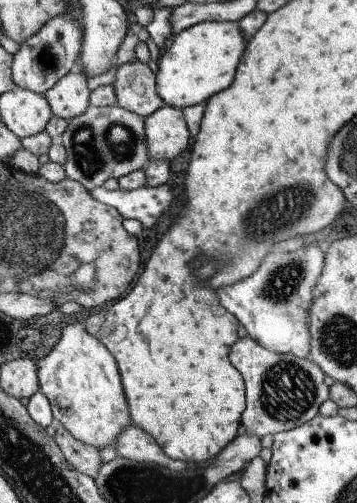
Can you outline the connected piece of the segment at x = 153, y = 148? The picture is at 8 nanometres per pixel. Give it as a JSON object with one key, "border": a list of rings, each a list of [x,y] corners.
{"border":[[[163,105],[144,117],[144,143],[149,160],[167,161],[189,146],[189,131],[182,110]]]}

